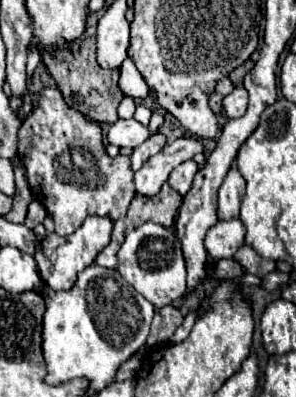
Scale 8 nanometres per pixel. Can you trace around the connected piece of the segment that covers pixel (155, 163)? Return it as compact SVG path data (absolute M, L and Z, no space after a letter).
M182 137L176 139L174 143L166 145L158 155L150 157L142 169L134 173L134 185L136 185L136 195L142 197L154 197L158 195L160 187L168 181L168 175L172 169L188 159L192 159L196 153L202 151L202 143L194 137Z

